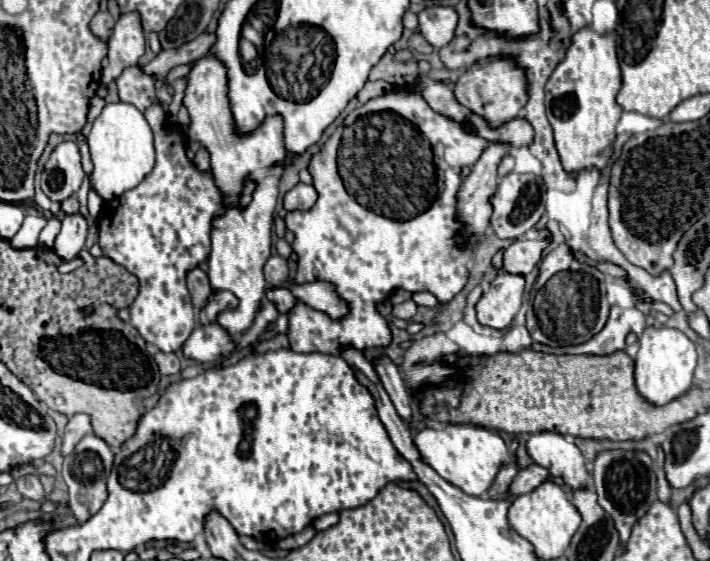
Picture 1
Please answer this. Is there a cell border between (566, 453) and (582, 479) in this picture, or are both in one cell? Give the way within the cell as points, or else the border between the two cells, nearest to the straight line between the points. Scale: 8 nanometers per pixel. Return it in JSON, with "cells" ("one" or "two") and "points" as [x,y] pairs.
{"cells":"one","points":[[579,474]]}

